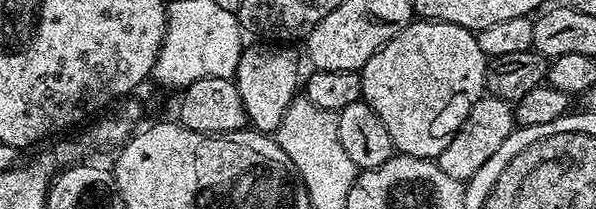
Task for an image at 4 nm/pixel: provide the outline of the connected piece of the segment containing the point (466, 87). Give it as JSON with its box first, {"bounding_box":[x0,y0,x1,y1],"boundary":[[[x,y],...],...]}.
{"bounding_box":[362,19,488,159],"boundary":[[[415,19],[363,64],[362,100],[377,111],[377,119],[385,123],[385,131],[389,131],[389,139],[400,154],[437,159],[441,151],[449,147],[472,107],[484,96],[488,60],[481,51],[478,36],[472,30],[448,21]]]}

